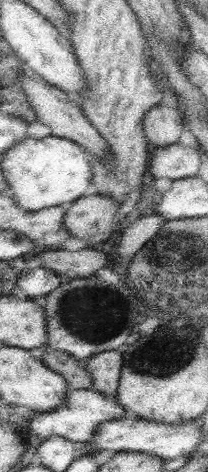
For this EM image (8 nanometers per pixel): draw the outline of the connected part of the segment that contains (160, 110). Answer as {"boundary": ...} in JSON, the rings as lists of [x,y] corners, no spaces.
{"boundary":[[[165,95],[153,108],[145,112],[141,125],[143,137],[149,144],[164,147],[175,144],[181,134],[182,117],[171,95]]]}

